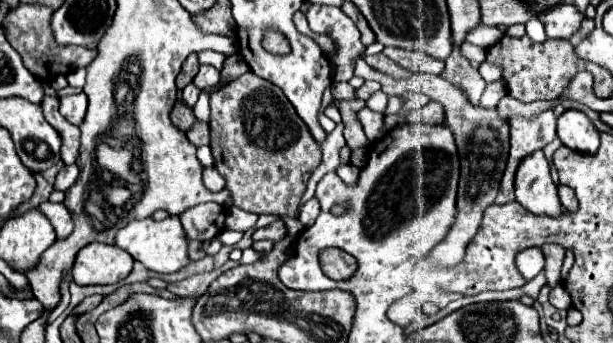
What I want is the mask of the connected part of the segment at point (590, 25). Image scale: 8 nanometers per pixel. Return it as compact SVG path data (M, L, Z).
M584 18L584 20L582 20L580 30L570 38L570 44L572 44L572 46L576 46L576 44L578 44L578 42L582 42L582 40L592 32L592 30L594 30L594 22L592 22L590 18Z

